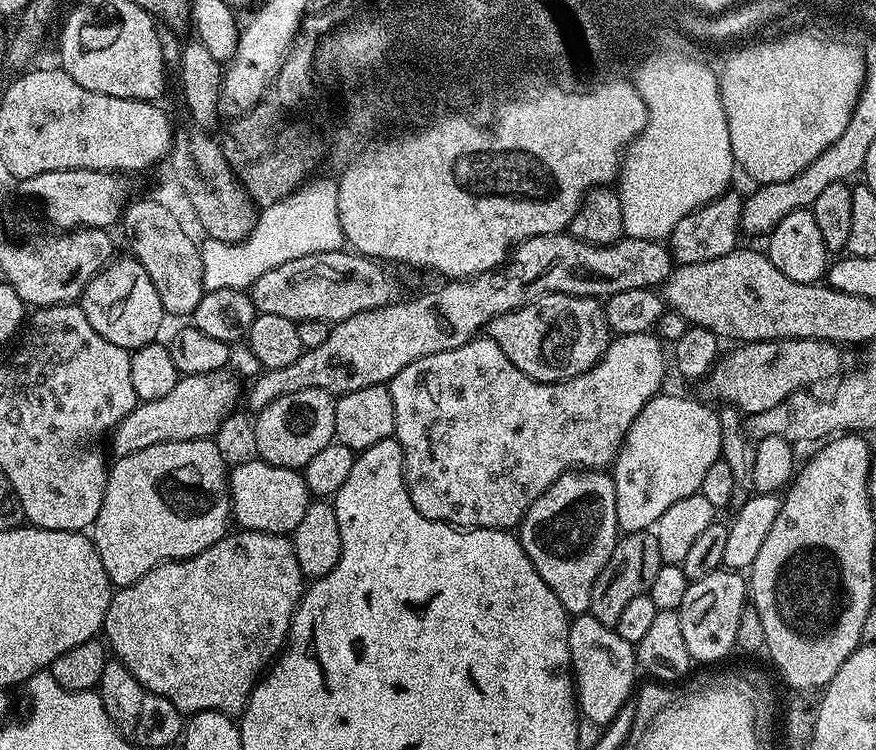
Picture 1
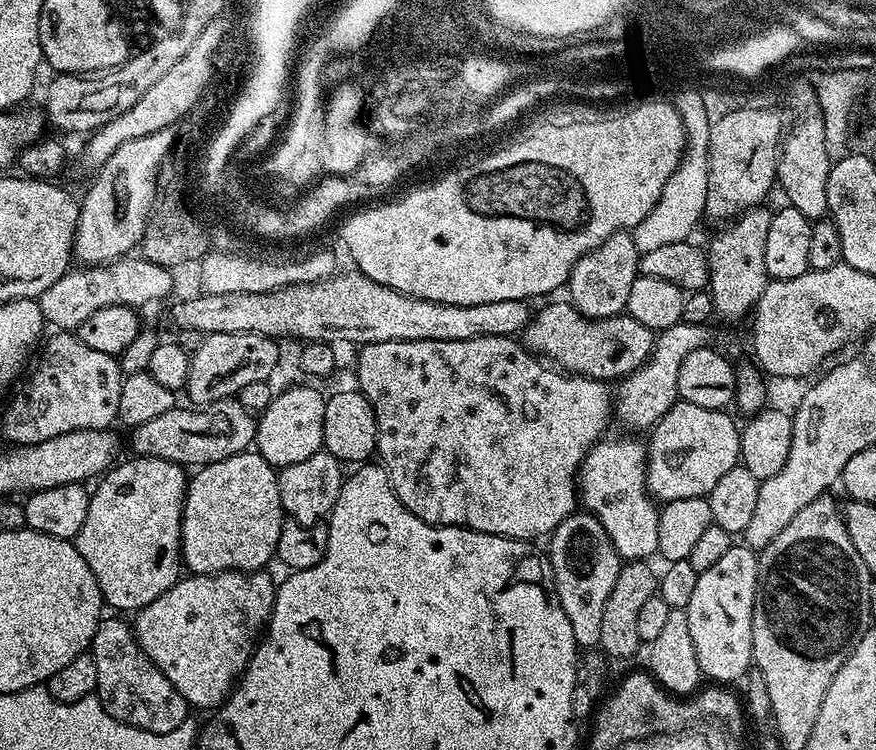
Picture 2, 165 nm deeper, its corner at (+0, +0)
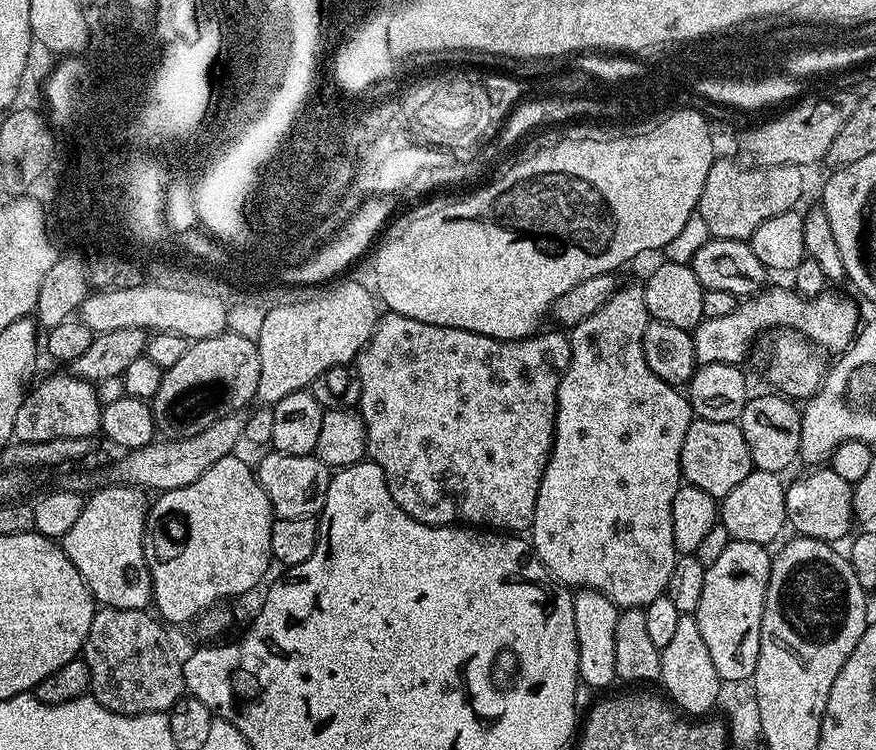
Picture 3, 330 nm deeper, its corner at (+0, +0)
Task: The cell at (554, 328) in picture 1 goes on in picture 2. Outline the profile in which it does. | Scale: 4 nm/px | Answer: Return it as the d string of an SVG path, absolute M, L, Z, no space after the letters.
M570 302L546 305L531 317L522 331L522 343L529 352L547 358L557 369L569 374L591 376L593 380L605 382L619 381L638 370L638 366L650 358L656 337L657 333L642 326L638 318L621 314L591 320Z

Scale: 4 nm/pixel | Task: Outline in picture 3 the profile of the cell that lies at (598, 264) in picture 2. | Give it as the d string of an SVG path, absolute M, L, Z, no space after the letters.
M643 283L628 284L617 287L617 290L611 298L598 310L594 310L589 317L586 317L576 327L573 327L570 332L570 343L572 346L572 358L570 366L564 371L564 375L560 377L560 385L558 386L558 398L556 399L556 429L554 430L554 438L552 439L552 455L549 456L546 462L546 470L542 474L542 482L538 486L538 502L534 506L534 518L532 519L532 527L530 529L530 547L536 556L542 562L542 566L546 566L546 570L552 575L553 580L567 586L572 590L582 588L593 588L602 594L606 594L606 598L610 598L610 602L614 602L616 607L623 610L626 608L647 608L650 602L654 602L654 598L665 595L670 582L670 574L674 574L674 566L676 565L677 551L674 546L674 494L678 494L682 483L680 475L680 455L682 454L682 442L686 442L686 430L690 430L694 419L692 403L688 401L687 395L683 391L677 390L673 385L667 384L662 378L658 378L658 374L654 374L654 370L650 370L650 366L644 357L642 350L642 342L644 340L644 331L648 325L650 317L646 310L646 298L644 297Z

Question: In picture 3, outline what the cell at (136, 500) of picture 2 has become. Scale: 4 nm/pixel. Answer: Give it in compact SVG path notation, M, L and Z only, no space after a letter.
M135 486L97 488L85 499L78 522L62 537L64 553L82 574L97 605L138 610L152 604L152 579L144 562L144 527L150 504L144 496Z

